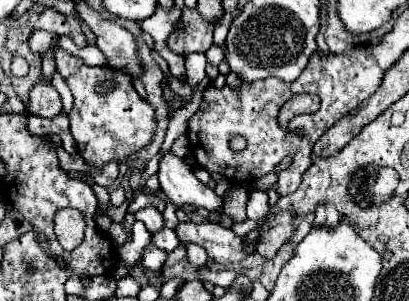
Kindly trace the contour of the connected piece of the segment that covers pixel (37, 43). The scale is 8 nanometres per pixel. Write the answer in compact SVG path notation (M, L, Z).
M36 30L32 32L30 40L28 40L28 46L30 46L30 52L38 58L44 58L46 52L56 44L58 36L52 34L52 32L44 32L44 30Z

